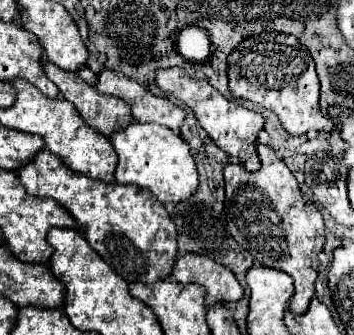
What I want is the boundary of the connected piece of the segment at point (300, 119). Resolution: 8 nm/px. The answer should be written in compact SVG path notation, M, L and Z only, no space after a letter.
M261 33L245 39L229 55L229 89L235 97L249 99L279 115L291 135L307 131L333 131L335 125L323 117L319 107L319 77L305 45L293 35Z

